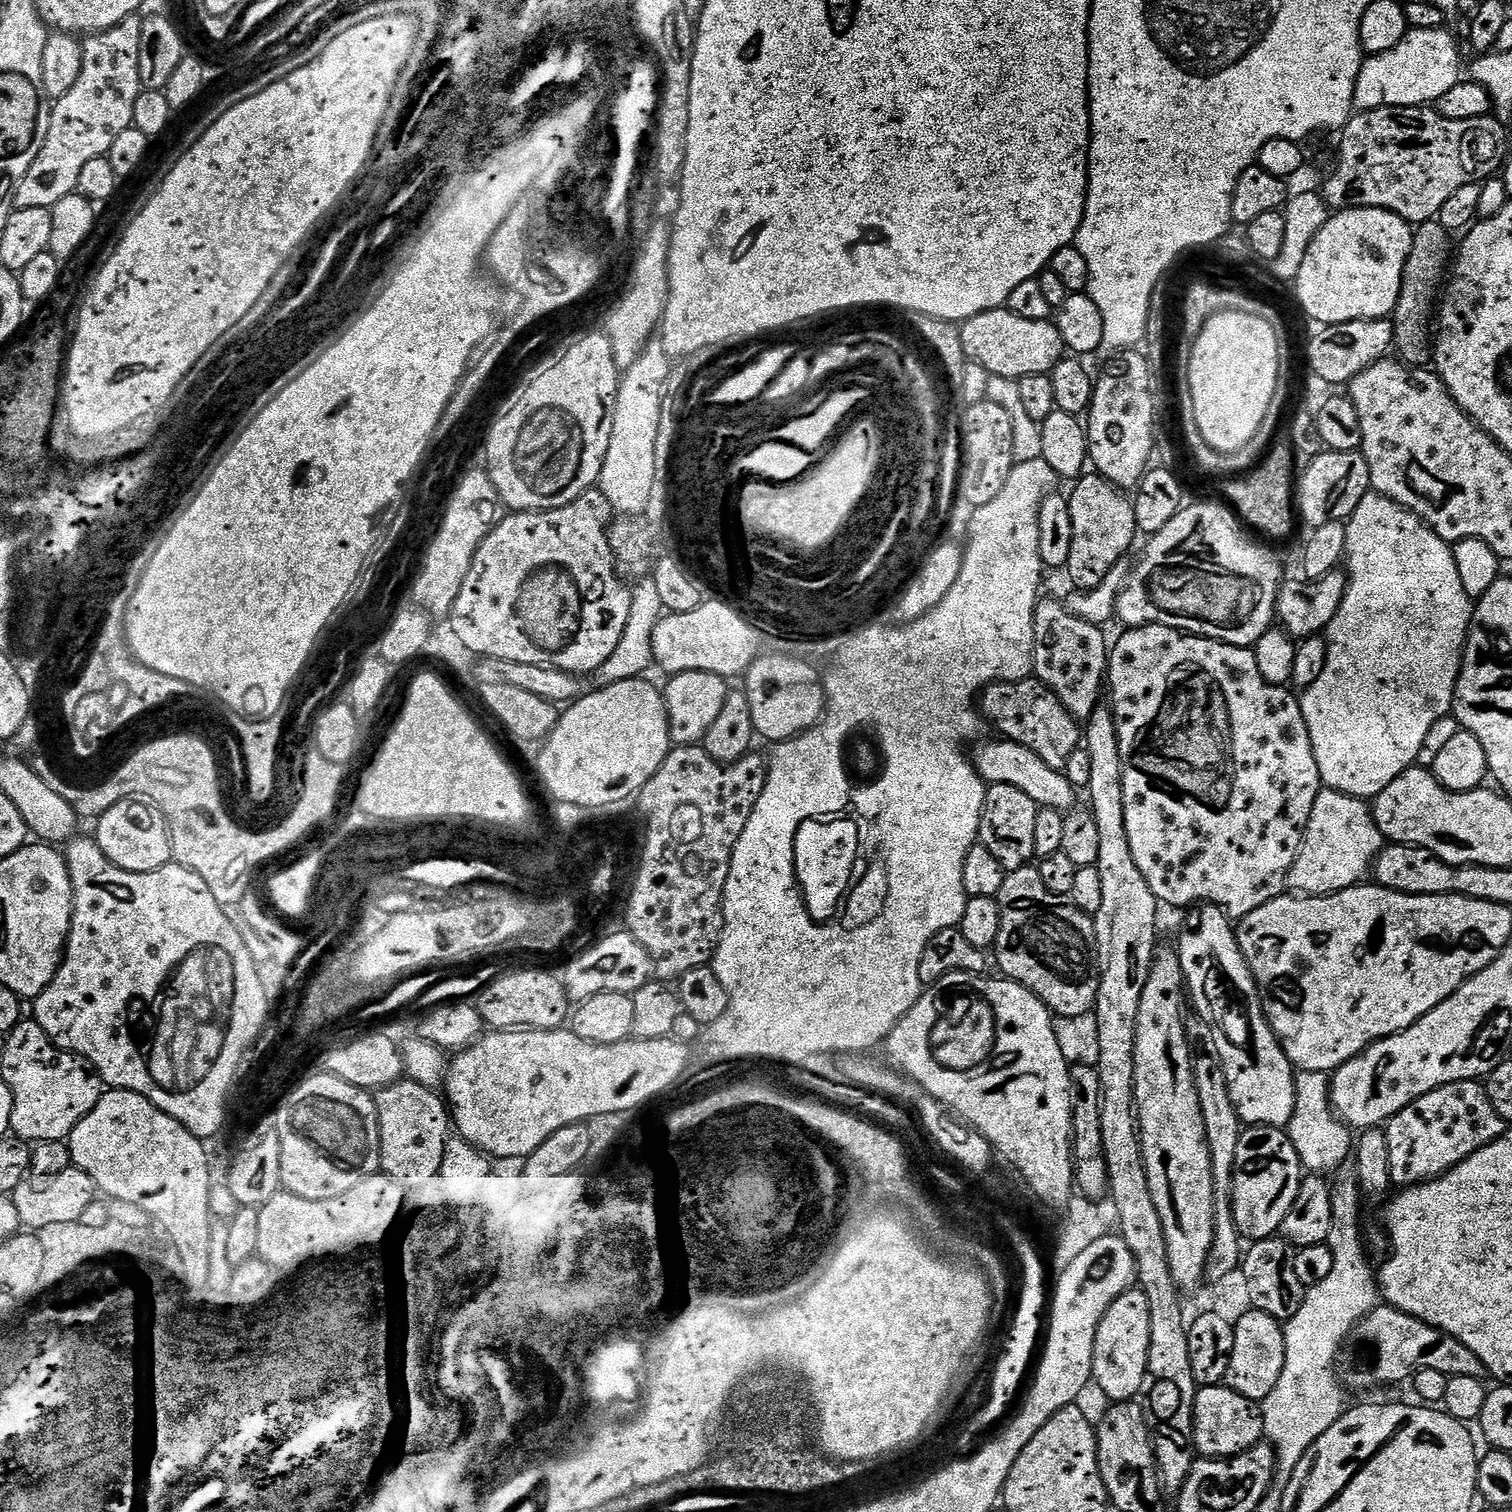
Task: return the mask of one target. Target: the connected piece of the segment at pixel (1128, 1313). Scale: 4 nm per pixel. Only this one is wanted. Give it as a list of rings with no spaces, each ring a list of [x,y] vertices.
[[[1139,1287],[1123,1292],[1106,1310],[1094,1338],[1092,1378],[1112,1402],[1136,1400],[1145,1391],[1148,1380],[1148,1355],[1150,1354],[1150,1302]]]

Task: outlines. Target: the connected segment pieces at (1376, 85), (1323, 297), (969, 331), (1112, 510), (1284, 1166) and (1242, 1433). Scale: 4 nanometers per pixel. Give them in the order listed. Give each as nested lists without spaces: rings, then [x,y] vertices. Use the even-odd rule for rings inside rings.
[[[1409,28],[1406,38],[1394,46],[1394,50],[1386,50],[1386,54],[1368,56],[1360,65],[1358,82],[1354,86],[1354,105],[1359,111],[1369,112],[1375,108],[1419,108],[1435,105],[1437,100],[1450,90],[1450,86],[1460,83],[1460,48],[1454,37],[1444,28],[1434,30],[1418,30]]]
[[[1346,208],[1329,215],[1326,226],[1318,230],[1318,238],[1310,242],[1302,270],[1298,270],[1294,281],[1301,310],[1310,319],[1317,320],[1320,326],[1391,317],[1402,290],[1403,270],[1410,254],[1413,231],[1413,225],[1408,221],[1381,208]]]
[[[1007,307],[995,308],[963,321],[960,337],[965,357],[985,368],[988,376],[1021,380],[1026,374],[1051,374],[1059,360],[1066,356],[1062,334],[1058,334],[1051,319],[1018,318],[1018,314],[1008,311]]]
[[[1081,475],[1071,485],[1072,492],[1068,496],[1070,522],[1074,522],[1074,542],[1070,542],[1066,575],[1072,579],[1071,587],[1076,590],[1098,586],[1098,582],[1114,570],[1116,563],[1129,555],[1127,552],[1132,548],[1132,539],[1138,536],[1131,499],[1106,477],[1088,475]]]
[[[1284,1128],[1243,1129],[1232,1175],[1232,1217],[1245,1241],[1265,1240],[1280,1232],[1290,1206],[1298,1198],[1301,1179],[1301,1162]]]
[[[1200,1388],[1194,1402],[1196,1451],[1204,1458],[1241,1456],[1265,1439],[1264,1415],[1253,1401],[1242,1398],[1233,1388]]]

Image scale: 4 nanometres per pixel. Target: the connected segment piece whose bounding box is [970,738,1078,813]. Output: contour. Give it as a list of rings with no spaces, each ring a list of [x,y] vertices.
[[[996,738],[993,744],[981,743],[975,753],[971,753],[970,759],[976,766],[976,773],[984,779],[985,785],[1005,784],[1006,786],[1018,786],[1022,794],[1030,794],[1030,798],[1040,808],[1053,808],[1062,813],[1077,807],[1077,789],[1072,787],[1071,782],[1063,771],[1046,766],[1034,750],[1022,746],[1013,740]]]

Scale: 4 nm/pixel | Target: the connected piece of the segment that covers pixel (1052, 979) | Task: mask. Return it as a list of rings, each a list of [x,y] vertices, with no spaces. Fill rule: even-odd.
[[[1029,866],[1007,873],[998,897],[1002,926],[994,945],[996,964],[1003,975],[1031,990],[1057,1017],[1091,1013],[1096,1006],[1100,985],[1100,959],[1096,949],[1096,925],[1089,913],[1083,912],[1069,897],[1050,894],[1042,882],[1039,867]]]

